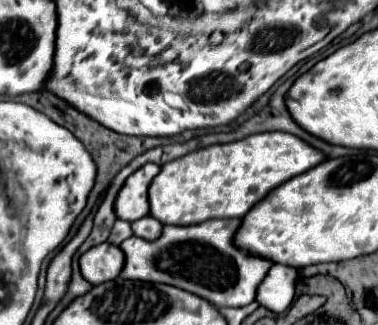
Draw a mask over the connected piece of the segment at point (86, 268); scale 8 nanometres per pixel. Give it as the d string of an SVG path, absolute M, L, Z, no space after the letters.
M101 243L81 255L79 267L81 267L81 275L91 285L97 285L115 279L123 269L123 261L125 261L123 253L117 245Z

